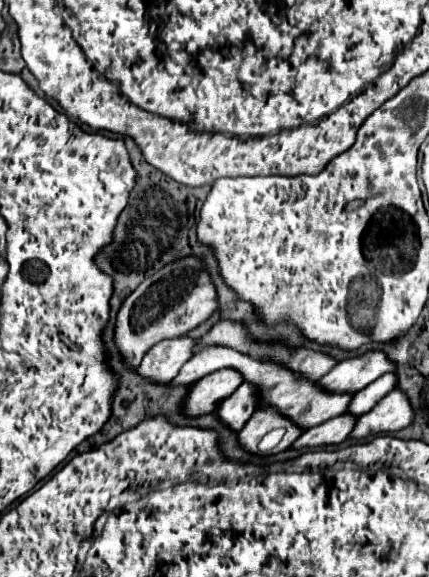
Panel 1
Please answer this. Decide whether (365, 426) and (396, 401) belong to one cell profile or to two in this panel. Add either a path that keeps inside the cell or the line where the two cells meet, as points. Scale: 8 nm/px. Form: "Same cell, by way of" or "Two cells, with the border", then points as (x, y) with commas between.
Same cell, by way of (365, 424), (388, 417)

